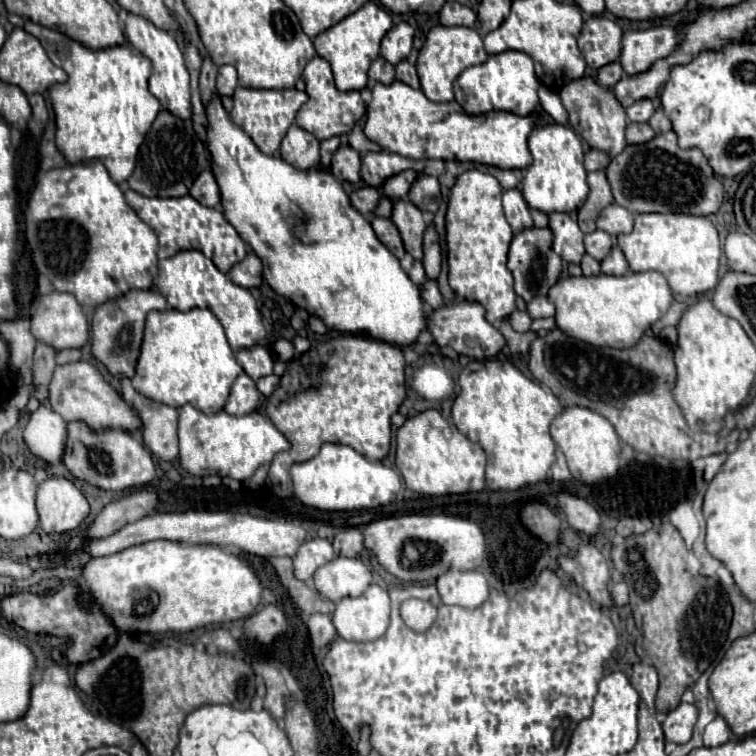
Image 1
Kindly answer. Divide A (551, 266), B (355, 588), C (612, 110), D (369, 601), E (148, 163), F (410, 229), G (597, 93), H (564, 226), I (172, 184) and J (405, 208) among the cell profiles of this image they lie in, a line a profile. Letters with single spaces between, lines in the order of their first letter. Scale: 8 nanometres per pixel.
A
B
C G
D
E I
F J
H

